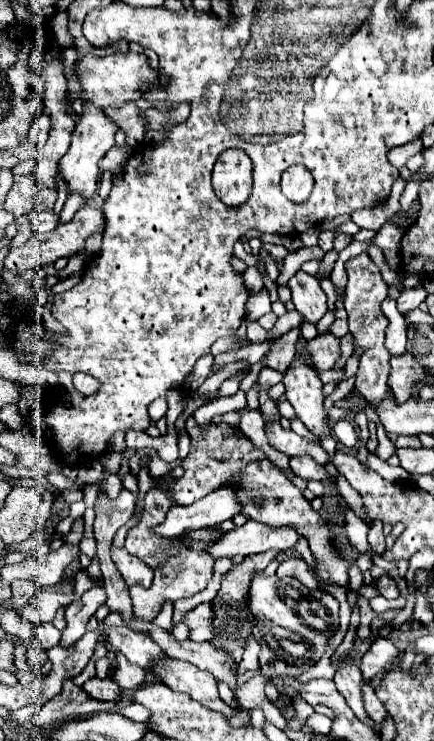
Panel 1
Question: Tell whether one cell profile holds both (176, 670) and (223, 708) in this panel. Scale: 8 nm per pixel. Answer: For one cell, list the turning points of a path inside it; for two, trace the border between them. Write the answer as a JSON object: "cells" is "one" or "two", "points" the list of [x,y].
{"cells":"one","points":[[212,704]]}

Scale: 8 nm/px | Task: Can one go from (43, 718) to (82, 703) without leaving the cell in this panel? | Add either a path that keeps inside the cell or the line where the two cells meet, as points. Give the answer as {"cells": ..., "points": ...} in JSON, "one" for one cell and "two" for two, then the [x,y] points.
{"cells":"one","points":[[64,714]]}

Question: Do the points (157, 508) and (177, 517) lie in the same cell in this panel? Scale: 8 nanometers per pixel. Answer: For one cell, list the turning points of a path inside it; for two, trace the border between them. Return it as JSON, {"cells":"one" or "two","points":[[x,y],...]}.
{"cells":"two","points":[[176,505],[169,509],[164,522],[158,524],[158,527],[155,527],[153,530],[162,538],[179,538],[184,534]]}

